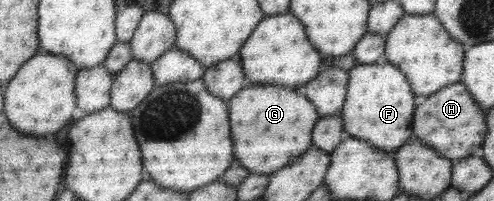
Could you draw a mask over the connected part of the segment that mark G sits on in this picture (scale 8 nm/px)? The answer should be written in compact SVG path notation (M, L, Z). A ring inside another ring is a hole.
M252 84L229 100L235 158L250 173L269 176L272 172L294 163L312 146L313 128L321 116L315 105L295 90L283 86Z

